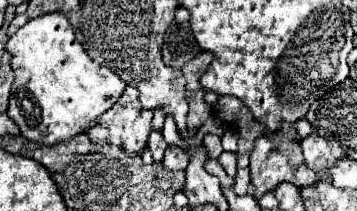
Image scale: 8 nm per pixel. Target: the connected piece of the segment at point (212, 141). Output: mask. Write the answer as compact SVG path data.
M205 134L205 136L203 136L203 146L209 150L209 156L211 156L211 158L217 158L217 156L223 152L223 148L221 148L221 138L215 136L215 134Z

